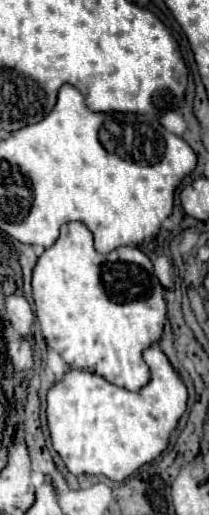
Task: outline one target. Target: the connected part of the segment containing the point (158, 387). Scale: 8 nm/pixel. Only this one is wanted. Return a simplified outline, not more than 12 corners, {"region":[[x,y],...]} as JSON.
{"region":[[156,345],[132,393],[70,369],[46,397],[72,475],[124,481],[166,449],[188,391]]}

